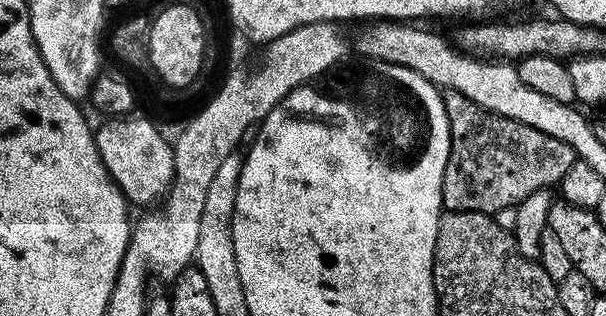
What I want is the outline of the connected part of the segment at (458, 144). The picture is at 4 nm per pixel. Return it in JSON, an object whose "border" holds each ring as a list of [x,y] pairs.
{"border":[[[444,89],[442,94],[451,132],[451,150],[441,183],[444,210],[494,215],[503,207],[520,205],[533,191],[558,186],[565,171],[573,167],[577,158],[569,143],[553,139],[529,123],[517,123],[517,119],[489,111],[473,99],[465,99],[461,91]]]}

